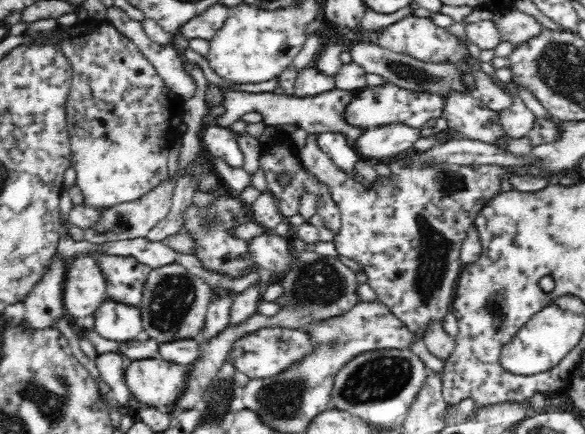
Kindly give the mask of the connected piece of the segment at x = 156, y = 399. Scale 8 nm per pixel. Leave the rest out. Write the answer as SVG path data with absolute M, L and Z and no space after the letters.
M163 358L140 359L129 362L126 369L126 384L131 389L136 405L168 405L174 407L185 393L191 368Z

